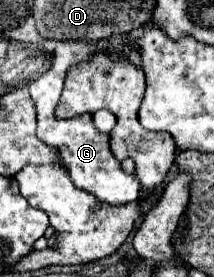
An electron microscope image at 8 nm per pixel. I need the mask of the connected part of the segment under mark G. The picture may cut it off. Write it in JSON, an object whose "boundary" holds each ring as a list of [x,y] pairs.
{"boundary":[[[57,44],[55,46],[55,56],[53,56],[53,66],[51,70],[47,70],[41,78],[37,78],[35,82],[29,84],[29,94],[31,100],[35,104],[37,110],[37,138],[41,142],[45,142],[47,146],[57,148],[59,152],[59,160],[65,166],[65,170],[69,172],[71,182],[89,192],[91,196],[95,196],[97,200],[111,204],[111,206],[121,206],[121,204],[129,204],[139,200],[139,180],[135,176],[129,176],[121,170],[121,162],[113,158],[113,154],[109,152],[109,134],[97,132],[93,126],[93,118],[89,114],[81,114],[69,120],[57,120],[53,116],[57,100],[61,96],[61,88],[63,88],[63,80],[67,70],[73,64],[79,64],[83,60],[87,60],[89,56],[93,56],[95,52],[99,52],[99,46],[93,44]]]}

